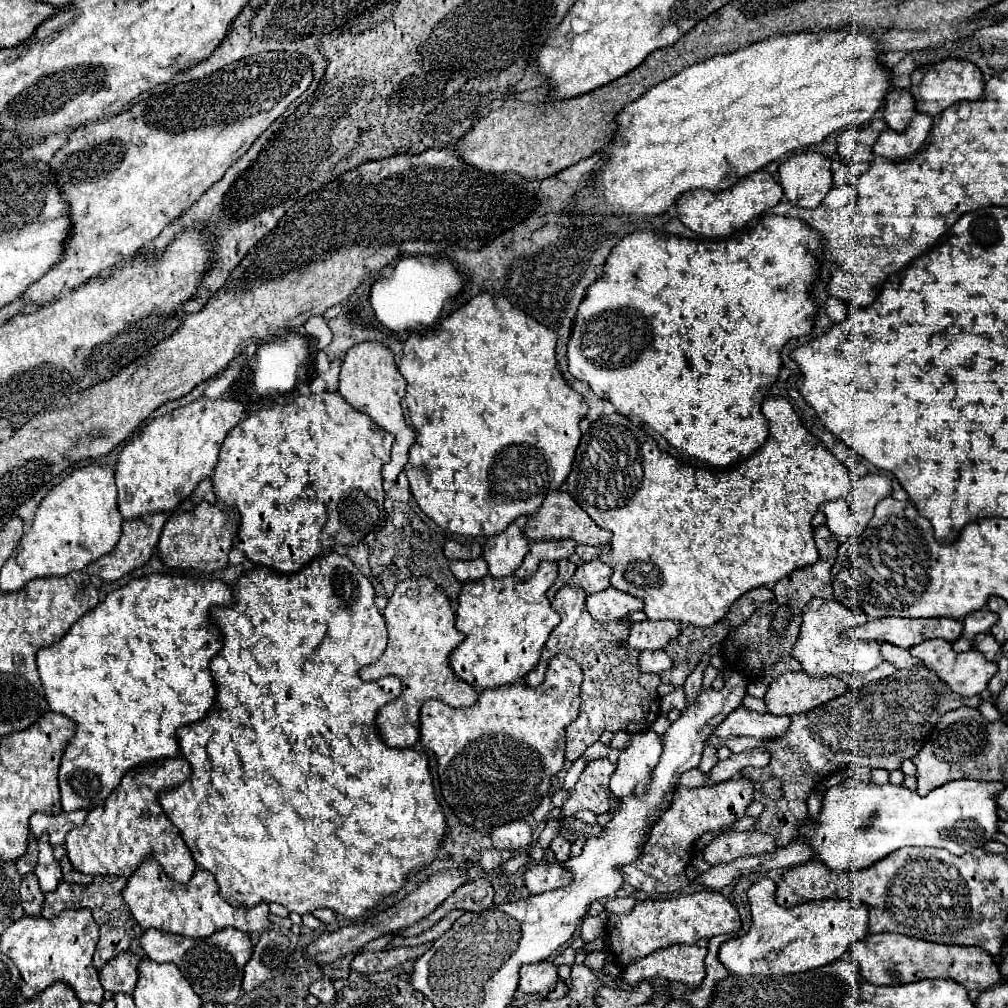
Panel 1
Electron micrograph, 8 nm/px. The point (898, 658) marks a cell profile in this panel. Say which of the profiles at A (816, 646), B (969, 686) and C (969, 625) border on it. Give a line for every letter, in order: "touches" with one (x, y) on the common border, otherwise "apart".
A: touches (880, 651)
B: touches (914, 657)
C: apart

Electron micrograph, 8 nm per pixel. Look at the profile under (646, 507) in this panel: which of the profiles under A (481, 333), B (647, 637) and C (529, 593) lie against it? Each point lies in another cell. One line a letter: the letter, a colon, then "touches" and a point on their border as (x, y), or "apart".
A: touches (573, 460)
B: touches (664, 620)
C: apart

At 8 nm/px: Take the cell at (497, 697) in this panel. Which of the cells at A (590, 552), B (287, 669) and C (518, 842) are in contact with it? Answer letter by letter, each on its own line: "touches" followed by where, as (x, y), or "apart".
A: apart
B: touches (440, 843)
C: touches (502, 825)

